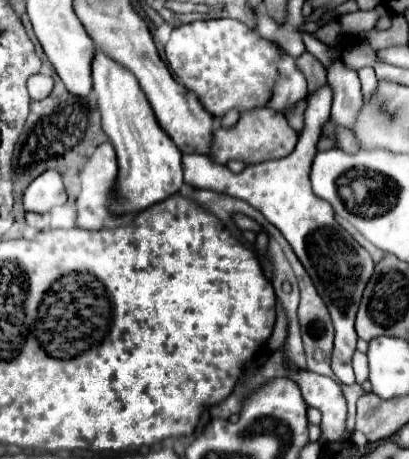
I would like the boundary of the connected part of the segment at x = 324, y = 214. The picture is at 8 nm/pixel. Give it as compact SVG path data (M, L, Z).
M323 86L311 94L309 106L305 110L305 128L299 134L295 150L279 160L267 160L247 166L243 172L235 174L227 166L213 162L213 158L203 154L185 154L183 156L183 174L185 182L195 188L207 188L213 192L225 192L233 198L249 202L259 210L267 222L271 222L287 238L297 258L311 276L319 296L329 304L329 314L335 326L335 350L331 356L331 368L341 384L355 384L355 374L351 368L351 356L357 350L357 332L355 332L355 314L363 298L363 290L373 274L373 260L369 252L359 246L359 242L335 222L335 214L329 202L317 198L311 190L309 170L315 158L315 144L323 124L329 120L331 110L331 88Z

